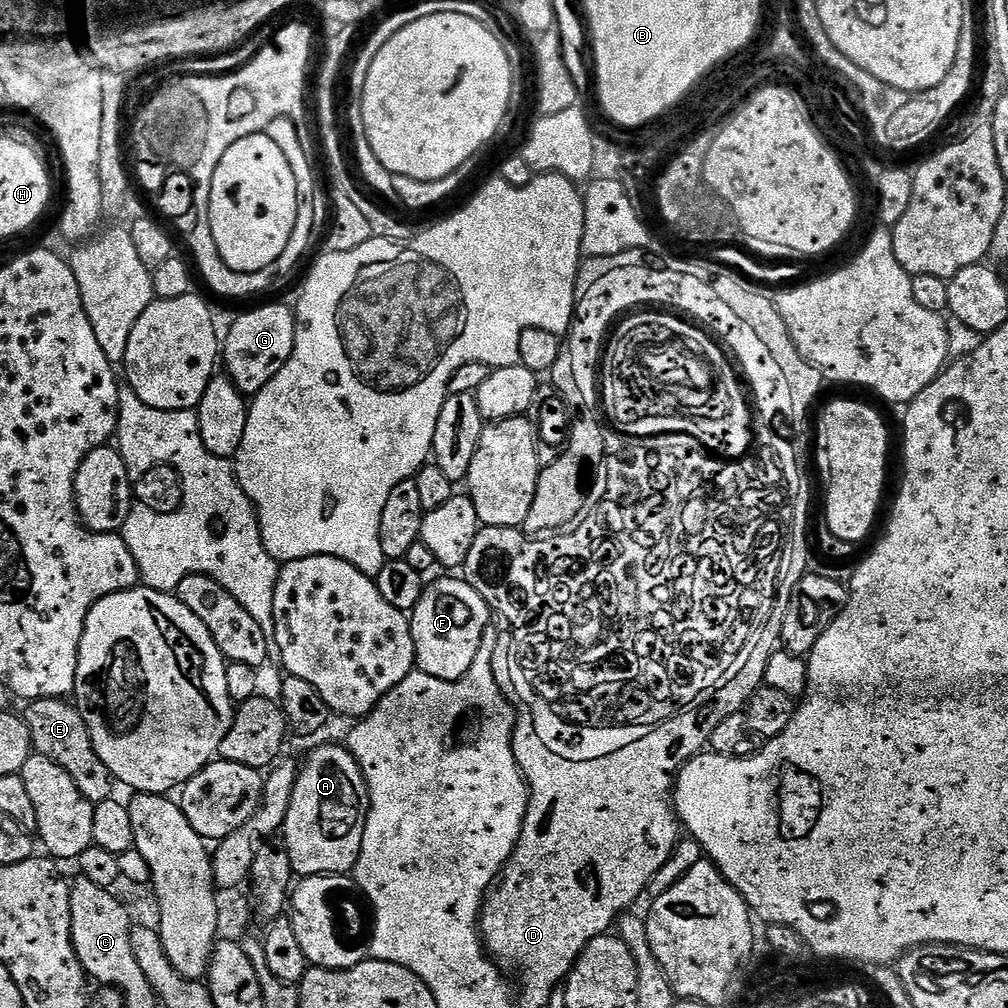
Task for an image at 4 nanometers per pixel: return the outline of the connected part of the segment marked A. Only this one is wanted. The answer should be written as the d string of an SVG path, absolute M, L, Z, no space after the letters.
M343 743L324 744L321 748L314 749L309 754L308 761L302 764L298 771L289 812L282 827L282 839L289 852L293 873L301 877L351 873L360 853L367 817L368 783L364 780L360 763L353 758Z

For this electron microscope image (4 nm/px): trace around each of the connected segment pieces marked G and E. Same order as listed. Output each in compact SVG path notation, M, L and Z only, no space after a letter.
M264 304L244 312L228 328L228 337L222 340L222 368L234 386L245 397L251 398L286 366L294 350L296 313L284 304Z
M46 698L33 700L25 708L28 709L22 712L22 719L30 730L33 749L39 755L58 762L58 766L62 766L62 770L66 770L66 774L74 778L78 790L82 790L82 794L86 794L92 804L98 805L113 799L115 792L112 791L118 788L118 781L110 774L110 766L106 766L106 762L102 762L98 755L94 738L75 703L64 698Z

